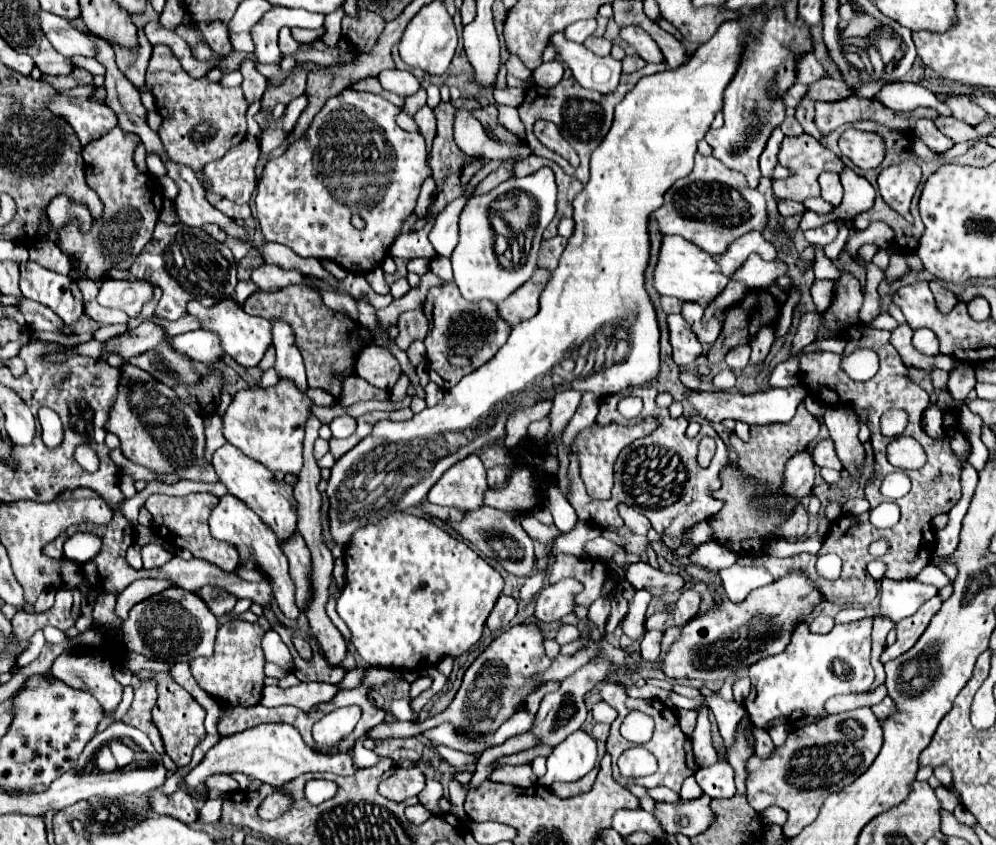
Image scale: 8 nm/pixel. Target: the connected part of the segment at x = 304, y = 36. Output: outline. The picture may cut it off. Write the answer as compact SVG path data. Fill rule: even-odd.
M322 25L318 29L301 29L301 28L292 28L291 33L294 38L301 43L309 43L317 40L326 32L325 25Z

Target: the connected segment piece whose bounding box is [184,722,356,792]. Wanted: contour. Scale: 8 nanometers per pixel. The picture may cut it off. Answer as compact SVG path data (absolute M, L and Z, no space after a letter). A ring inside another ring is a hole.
M270 722L270 724L258 724L254 728L248 728L244 732L238 732L234 736L222 738L206 756L204 760L184 776L184 784L188 790L200 790L206 792L206 780L216 774L234 774L242 772L250 778L256 778L260 782L280 786L304 772L330 772L340 776L350 776L356 772L356 766L352 764L350 754L334 754L324 756L316 750L308 748L296 730L296 726L288 726L284 722Z

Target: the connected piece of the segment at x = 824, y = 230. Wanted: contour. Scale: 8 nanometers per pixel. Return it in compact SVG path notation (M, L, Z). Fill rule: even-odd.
M828 222L828 224L820 226L820 228L806 230L806 232L804 232L806 240L808 240L810 244L818 244L818 246L826 246L826 244L830 244L830 242L836 238L836 234L838 234L838 228L836 228L832 222Z

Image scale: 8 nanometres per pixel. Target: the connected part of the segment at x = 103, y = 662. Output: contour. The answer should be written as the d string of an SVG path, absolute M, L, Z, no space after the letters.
M68 650L60 654L52 664L52 674L56 678L72 684L74 688L84 688L92 692L106 712L114 712L122 698L122 686L112 676L114 662L108 656L92 650L92 654L74 656Z

